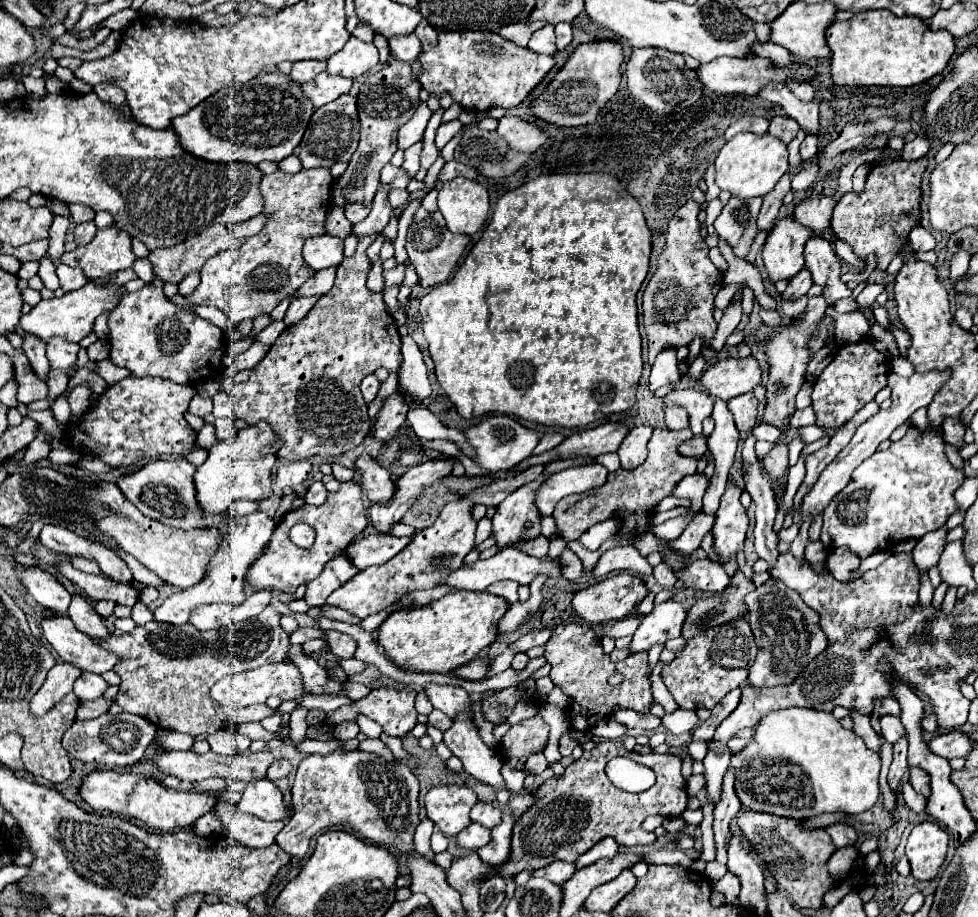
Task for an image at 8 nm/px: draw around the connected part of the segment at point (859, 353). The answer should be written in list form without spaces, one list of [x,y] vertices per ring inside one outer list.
[[[869,340],[857,344],[845,344],[839,348],[833,362],[821,372],[813,386],[813,410],[817,416],[817,426],[821,428],[839,428],[855,416],[875,394],[885,388],[889,374],[889,360],[873,348]]]

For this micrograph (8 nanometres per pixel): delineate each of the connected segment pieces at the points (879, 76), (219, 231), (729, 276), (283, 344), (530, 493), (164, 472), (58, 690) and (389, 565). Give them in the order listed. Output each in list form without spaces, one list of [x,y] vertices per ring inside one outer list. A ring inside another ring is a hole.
[[[885,10],[861,12],[849,22],[835,20],[827,30],[827,44],[833,52],[831,78],[839,86],[915,86],[945,70],[955,54],[953,40],[945,30],[929,30],[929,24],[917,16],[897,18]]]
[[[257,214],[257,216],[253,216],[251,220],[245,220],[245,222],[239,222],[239,224],[213,224],[211,228],[201,230],[199,234],[187,238],[185,242],[173,246],[173,248],[153,250],[153,252],[149,252],[149,260],[151,260],[151,264],[153,264],[153,272],[155,272],[163,282],[179,284],[187,274],[201,270],[201,266],[205,264],[207,258],[211,258],[211,256],[215,256],[217,252],[227,250],[227,248],[239,248],[247,238],[255,236],[257,232],[261,232],[261,228],[265,226],[267,218],[269,218],[269,214]]]
[[[719,238],[719,248],[721,248],[723,258],[725,258],[727,264],[729,264],[729,268],[727,268],[725,276],[723,276],[723,278],[725,278],[725,284],[743,284],[743,282],[747,282],[747,286],[753,290],[753,294],[755,294],[755,298],[757,298],[757,302],[759,302],[761,306],[765,306],[765,308],[775,308],[777,302],[765,292],[765,286],[763,286],[763,280],[761,280],[761,276],[759,276],[757,266],[745,262],[745,260],[741,260],[741,258],[737,258],[737,256],[733,254],[733,248],[731,248],[723,238]]]
[[[359,238],[357,252],[337,268],[333,288],[317,300],[301,322],[281,332],[247,382],[231,388],[237,418],[247,424],[269,420],[283,438],[279,458],[289,462],[311,456],[331,458],[359,446],[367,438],[359,436],[367,432],[367,404],[359,390],[361,380],[379,366],[399,370],[401,338],[395,320],[383,302],[383,294],[375,294],[365,286],[371,270],[365,250],[375,238]],[[335,416],[357,416],[357,436],[351,436],[351,420],[335,420]]]
[[[541,474],[537,480],[525,484],[523,488],[509,494],[493,516],[493,536],[499,546],[515,544],[521,536],[541,534],[541,514],[535,506],[535,490],[549,478],[549,474]]]
[[[149,460],[147,466],[141,470],[119,478],[117,486],[125,494],[125,498],[135,504],[145,516],[163,522],[165,526],[179,528],[179,530],[193,530],[193,528],[219,528],[225,522],[233,522],[235,508],[227,508],[221,514],[205,514],[197,504],[197,490],[193,484],[195,466],[187,460]]]
[[[57,662],[47,674],[45,684],[39,688],[39,692],[31,700],[31,710],[35,712],[35,716],[45,714],[49,708],[53,708],[53,704],[57,704],[57,700],[61,700],[61,696],[69,694],[73,690],[75,680],[81,674],[83,674],[81,668],[67,662]]]
[[[459,498],[453,502],[447,502],[437,518],[437,522],[421,530],[413,536],[409,546],[405,546],[395,558],[381,566],[369,566],[369,570],[361,570],[353,580],[331,592],[327,598],[329,606],[343,608],[359,618],[367,618],[391,604],[395,604],[401,596],[413,592],[413,590],[429,590],[437,586],[437,580],[445,576],[445,572],[453,572],[453,568],[461,568],[463,558],[467,552],[475,546],[475,526],[477,522],[471,516],[475,502],[471,498]]]

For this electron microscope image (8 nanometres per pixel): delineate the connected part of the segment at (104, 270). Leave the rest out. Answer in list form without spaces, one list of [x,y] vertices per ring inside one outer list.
[[[109,226],[105,230],[97,230],[91,244],[77,246],[73,252],[63,252],[59,258],[51,256],[51,262],[55,266],[79,266],[89,280],[107,280],[111,274],[131,268],[135,254],[131,252],[129,234]]]

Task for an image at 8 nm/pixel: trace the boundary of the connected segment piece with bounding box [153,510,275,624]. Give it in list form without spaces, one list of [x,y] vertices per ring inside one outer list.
[[[263,510],[237,518],[237,528],[222,540],[221,548],[207,566],[205,578],[190,588],[181,590],[177,594],[171,594],[161,606],[157,606],[153,610],[153,620],[167,622],[167,624],[185,624],[185,622],[189,622],[189,612],[194,610],[195,606],[213,604],[213,602],[241,604],[245,600],[245,596],[243,596],[245,570],[255,560],[255,556],[261,552],[261,548],[269,542],[273,530],[275,530],[275,522]]]

